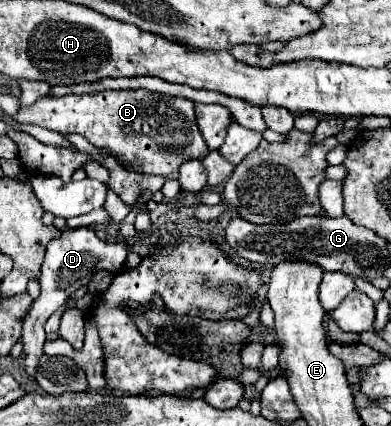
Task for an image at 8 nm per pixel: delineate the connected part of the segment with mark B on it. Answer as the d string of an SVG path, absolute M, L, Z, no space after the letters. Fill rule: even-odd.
M106 90L100 94L66 94L62 98L40 98L30 108L20 108L16 114L18 122L38 124L42 128L60 132L60 134L82 134L90 144L96 148L102 148L116 156L124 170L128 172L140 172L140 174L158 174L168 176L176 172L186 160L202 160L208 154L208 146L198 130L196 118L194 118L194 102L186 98L174 98L166 94L154 94L144 96L140 90Z

